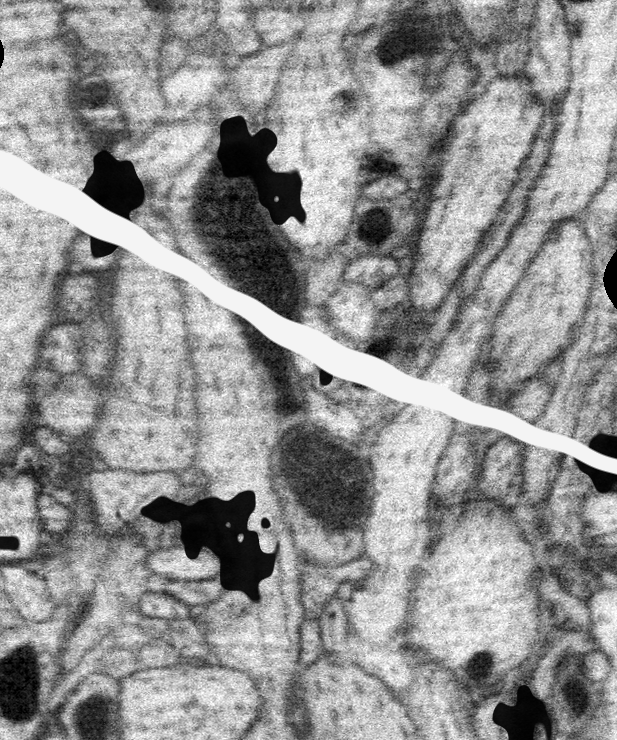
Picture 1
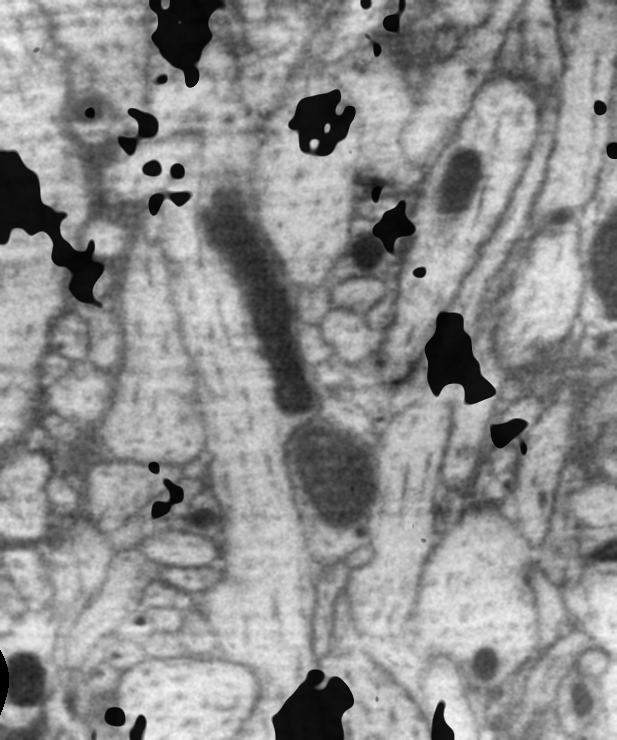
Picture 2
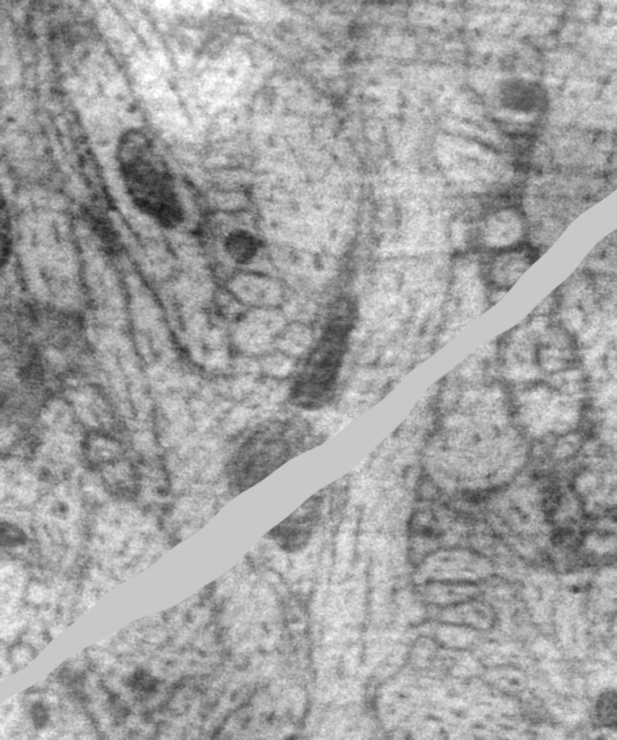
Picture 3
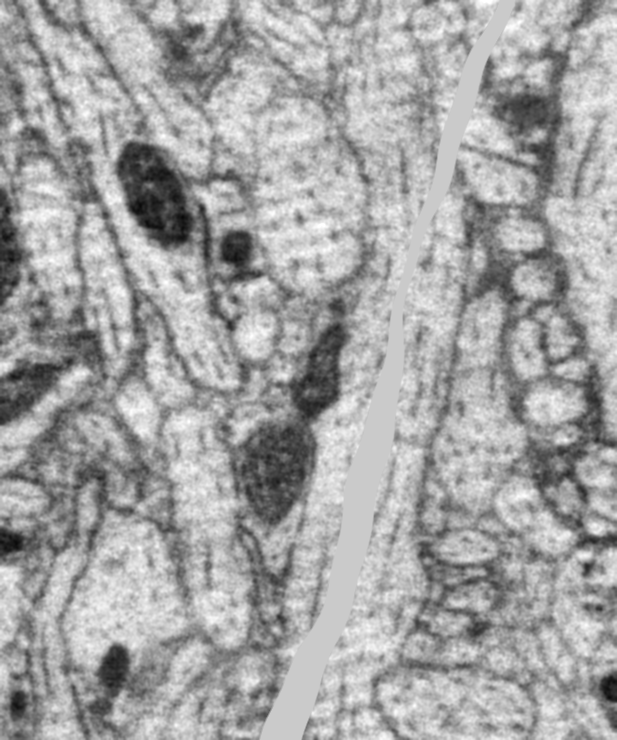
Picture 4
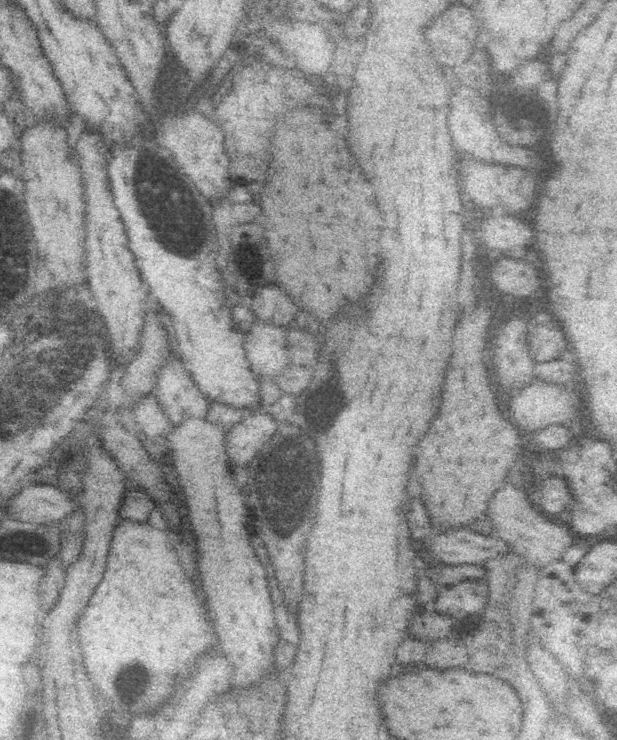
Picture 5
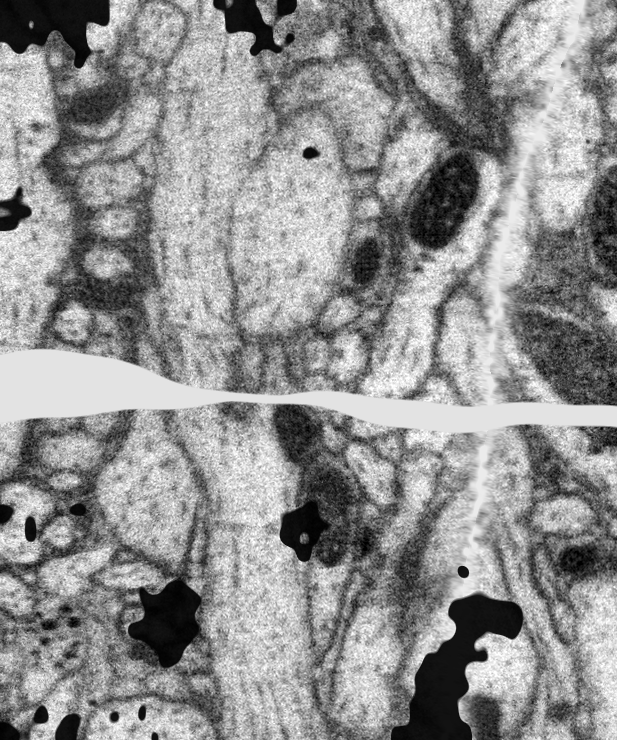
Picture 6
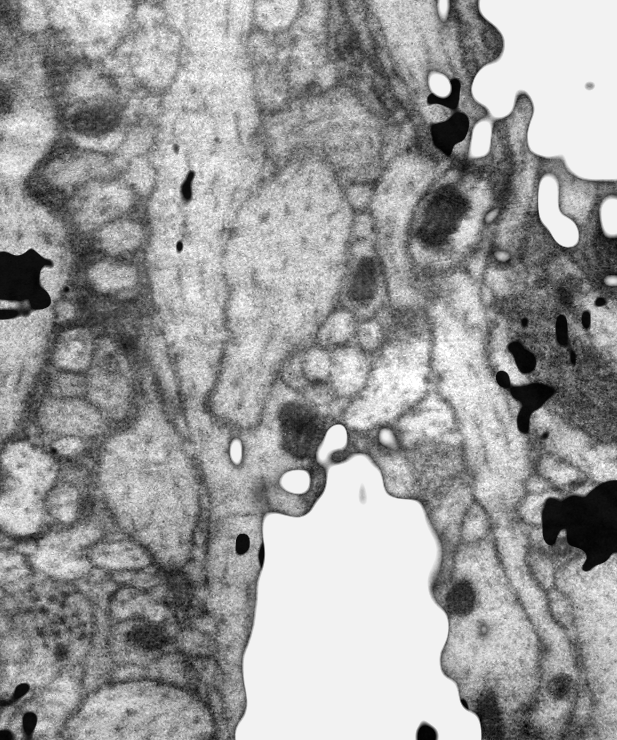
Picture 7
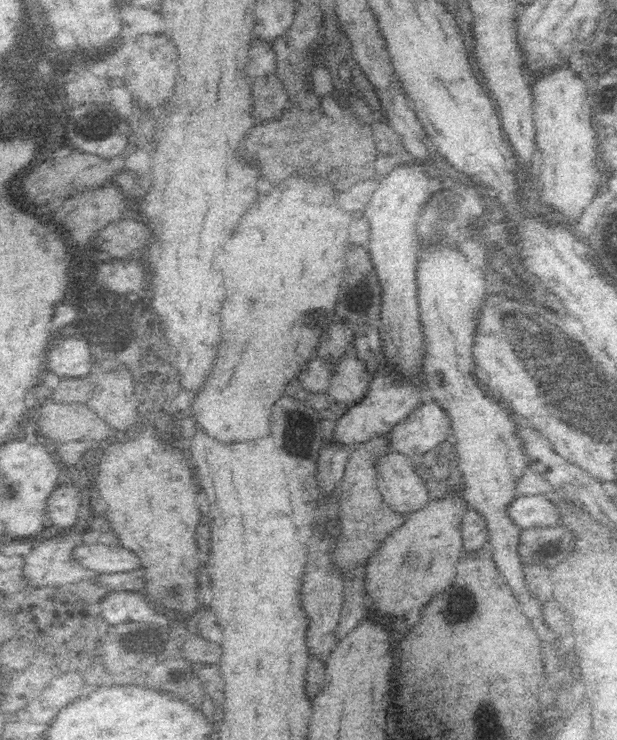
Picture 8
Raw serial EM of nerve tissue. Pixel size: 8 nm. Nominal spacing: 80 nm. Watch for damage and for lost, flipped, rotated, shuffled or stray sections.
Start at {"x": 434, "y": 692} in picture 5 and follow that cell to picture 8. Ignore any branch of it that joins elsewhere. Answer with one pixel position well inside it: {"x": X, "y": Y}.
{"x": 118, "y": 732}

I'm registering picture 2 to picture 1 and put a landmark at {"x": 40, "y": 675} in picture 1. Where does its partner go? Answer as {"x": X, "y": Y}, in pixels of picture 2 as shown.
{"x": 46, "y": 662}

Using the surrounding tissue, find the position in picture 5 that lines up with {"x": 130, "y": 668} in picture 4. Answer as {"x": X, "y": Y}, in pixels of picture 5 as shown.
{"x": 149, "y": 673}

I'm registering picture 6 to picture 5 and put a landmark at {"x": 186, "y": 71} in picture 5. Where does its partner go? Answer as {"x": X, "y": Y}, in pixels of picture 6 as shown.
{"x": 430, "y": 57}

